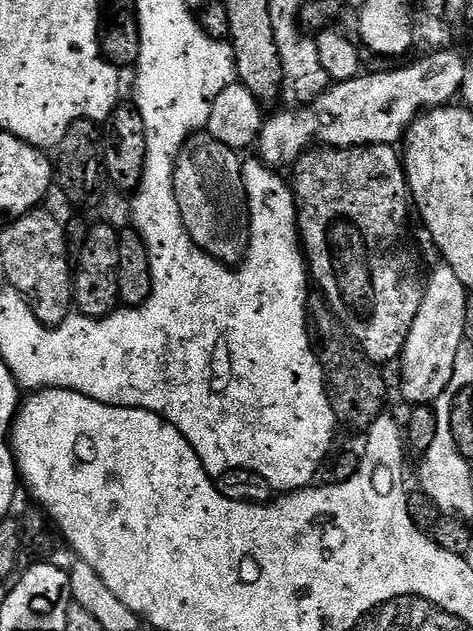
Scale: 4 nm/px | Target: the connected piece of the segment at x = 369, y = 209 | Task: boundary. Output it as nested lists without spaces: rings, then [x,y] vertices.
[[[355,145],[352,149],[332,149],[330,147],[312,147],[295,162],[293,166],[295,181],[295,216],[302,252],[305,254],[305,264],[309,270],[312,282],[319,284],[318,292],[327,300],[327,307],[337,315],[337,319],[349,331],[349,335],[365,351],[371,361],[384,363],[402,354],[409,331],[413,327],[413,319],[417,319],[417,311],[421,307],[425,273],[419,270],[419,257],[407,246],[407,205],[409,209],[409,190],[407,173],[403,170],[403,158],[400,150],[393,145]]]

